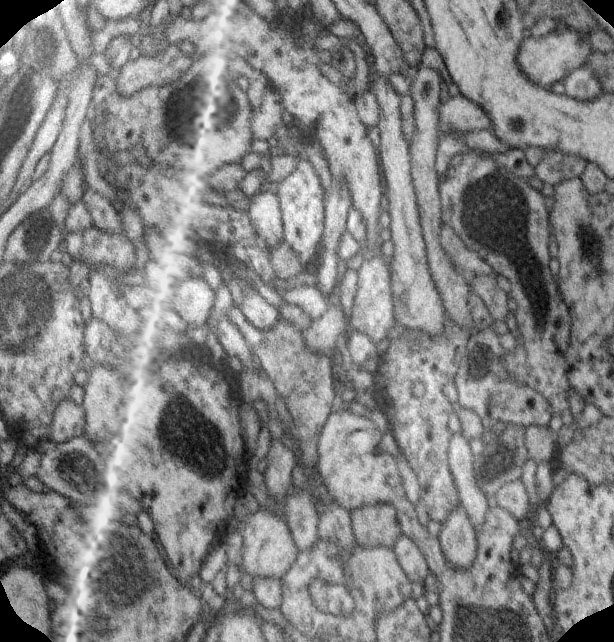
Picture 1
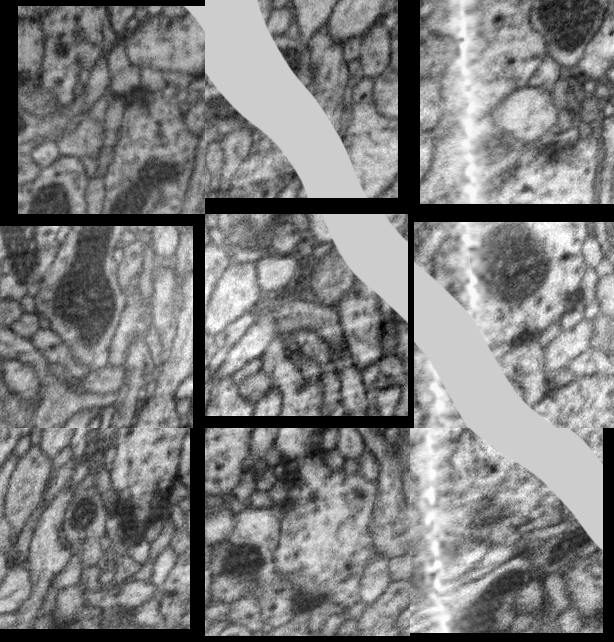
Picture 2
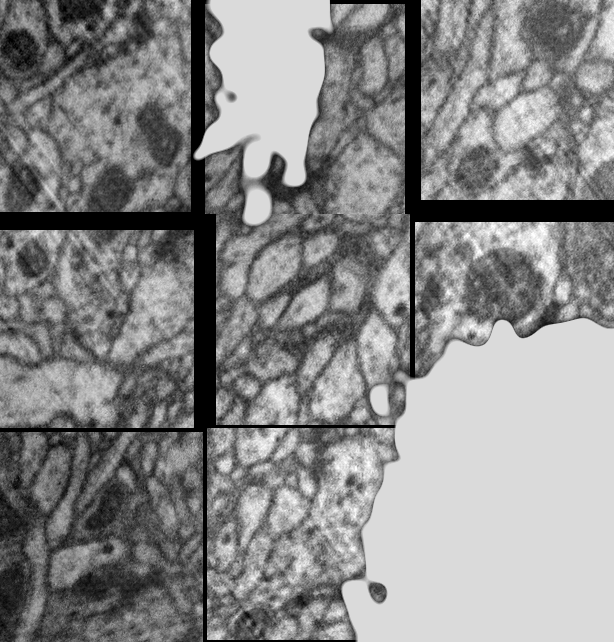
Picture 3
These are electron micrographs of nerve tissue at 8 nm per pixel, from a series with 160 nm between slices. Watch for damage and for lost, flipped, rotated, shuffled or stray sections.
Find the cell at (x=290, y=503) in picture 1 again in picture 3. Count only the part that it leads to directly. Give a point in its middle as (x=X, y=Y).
(x=495, y=94)

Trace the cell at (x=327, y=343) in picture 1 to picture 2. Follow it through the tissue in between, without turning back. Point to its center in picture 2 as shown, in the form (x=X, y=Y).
(x=297, y=315)

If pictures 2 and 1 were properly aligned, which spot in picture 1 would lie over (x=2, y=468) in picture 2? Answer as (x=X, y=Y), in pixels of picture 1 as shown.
(x=438, y=33)

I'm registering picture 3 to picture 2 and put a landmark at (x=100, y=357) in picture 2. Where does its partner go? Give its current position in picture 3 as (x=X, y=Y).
(x=110, y=346)

